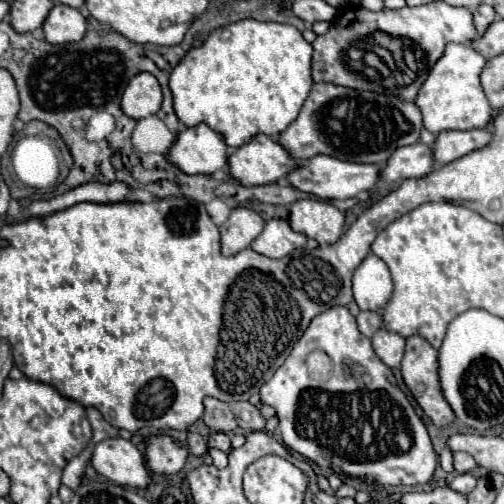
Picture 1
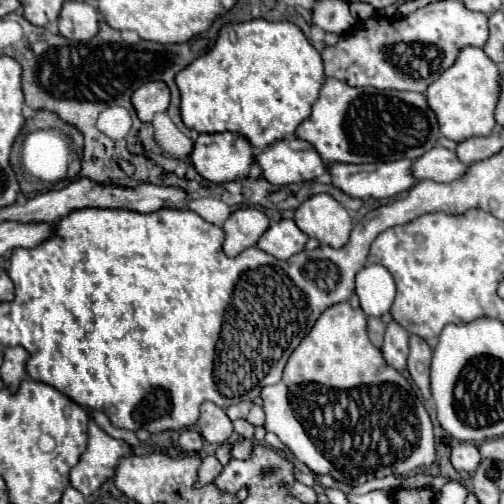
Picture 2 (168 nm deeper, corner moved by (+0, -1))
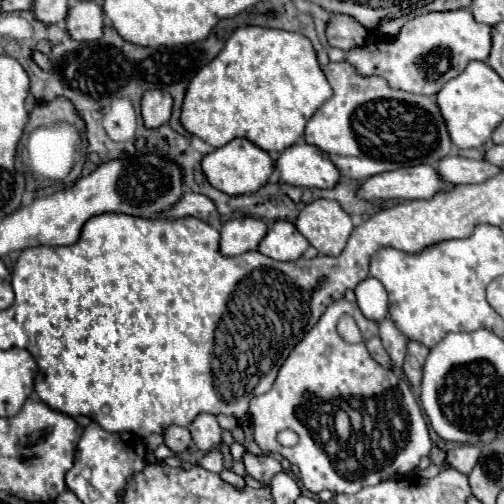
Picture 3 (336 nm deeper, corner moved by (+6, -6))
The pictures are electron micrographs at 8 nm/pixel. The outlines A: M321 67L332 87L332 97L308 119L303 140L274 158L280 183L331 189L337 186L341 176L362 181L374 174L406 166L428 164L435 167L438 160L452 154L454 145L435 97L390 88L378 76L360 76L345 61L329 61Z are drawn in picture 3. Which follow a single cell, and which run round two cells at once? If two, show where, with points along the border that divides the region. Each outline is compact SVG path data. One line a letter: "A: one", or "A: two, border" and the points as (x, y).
A: two, border (303, 140), (319, 147), (341, 175)

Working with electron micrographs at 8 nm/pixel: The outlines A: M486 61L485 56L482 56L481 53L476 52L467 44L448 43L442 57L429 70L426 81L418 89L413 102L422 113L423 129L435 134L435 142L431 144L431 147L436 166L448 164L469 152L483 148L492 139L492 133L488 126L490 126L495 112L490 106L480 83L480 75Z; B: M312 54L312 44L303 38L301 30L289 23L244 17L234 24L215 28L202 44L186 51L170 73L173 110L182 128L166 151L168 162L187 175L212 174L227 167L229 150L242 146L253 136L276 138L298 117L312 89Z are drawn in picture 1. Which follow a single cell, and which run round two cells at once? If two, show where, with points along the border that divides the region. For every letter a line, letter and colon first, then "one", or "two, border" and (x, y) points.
A: two, border (487, 128), (466, 130), (443, 129), (435, 135)
B: two, border (182, 127), (192, 126), (201, 122), (207, 123), (221, 137), (228, 150)

